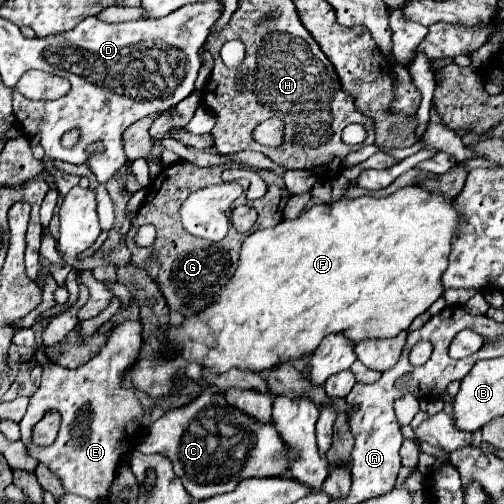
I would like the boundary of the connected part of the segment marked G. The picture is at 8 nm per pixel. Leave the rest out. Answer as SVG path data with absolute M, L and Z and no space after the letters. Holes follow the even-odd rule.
M177 162L177 164L163 168L161 174L149 184L147 198L139 208L139 218L127 236L127 246L133 254L131 264L145 270L147 276L159 286L169 310L181 312L183 316L193 316L193 314L197 314L197 308L207 308L215 302L215 292L219 294L223 290L225 282L229 282L233 278L237 264L239 264L241 244L247 238L247 234L241 234L235 230L235 226L231 226L225 240L211 242L205 238L191 236L181 226L179 208L185 202L185 198L191 192L195 192L199 186L221 182L221 172L223 172L223 166L199 168L191 162ZM141 224L153 224L157 230L157 238L155 238L153 246L149 246L149 248L141 248L135 242L135 234ZM151 252L159 254L159 260L153 264L149 262Z

